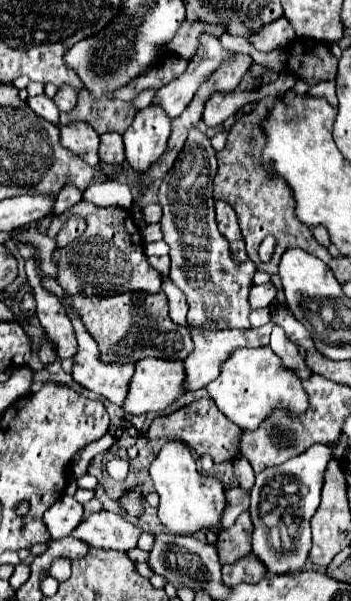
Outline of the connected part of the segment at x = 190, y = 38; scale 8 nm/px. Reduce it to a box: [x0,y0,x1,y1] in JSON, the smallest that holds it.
[164,19,224,59]

